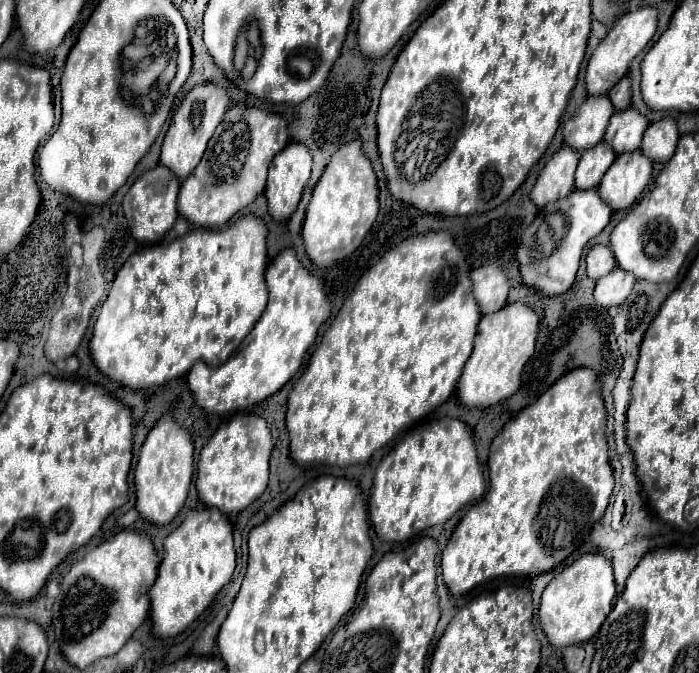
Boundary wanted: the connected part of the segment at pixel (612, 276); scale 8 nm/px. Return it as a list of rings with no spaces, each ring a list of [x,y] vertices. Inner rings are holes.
[[[616,266],[610,274],[606,274],[596,282],[596,290],[594,290],[596,304],[602,308],[620,306],[630,296],[634,282],[636,278],[632,272],[626,272]]]

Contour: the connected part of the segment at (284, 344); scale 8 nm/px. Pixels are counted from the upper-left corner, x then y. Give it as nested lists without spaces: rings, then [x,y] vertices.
[[[294,248],[282,250],[270,262],[266,270],[266,284],[270,292],[268,306],[244,338],[238,348],[238,356],[234,354],[220,366],[196,362],[190,368],[192,372],[188,372],[188,386],[198,406],[210,414],[244,410],[278,392],[300,370],[306,350],[318,336],[318,328],[332,314],[332,304],[324,292],[322,278],[310,274],[302,266]]]

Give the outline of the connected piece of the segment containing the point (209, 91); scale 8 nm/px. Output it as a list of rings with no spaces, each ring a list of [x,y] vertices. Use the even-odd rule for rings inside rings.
[[[198,84],[194,86],[182,100],[182,104],[176,108],[170,128],[164,136],[164,144],[162,144],[162,156],[160,156],[160,164],[168,166],[168,170],[172,170],[178,178],[186,178],[188,174],[194,172],[194,168],[198,166],[208,140],[212,138],[216,126],[222,122],[224,112],[228,110],[230,98],[228,92],[216,84]]]

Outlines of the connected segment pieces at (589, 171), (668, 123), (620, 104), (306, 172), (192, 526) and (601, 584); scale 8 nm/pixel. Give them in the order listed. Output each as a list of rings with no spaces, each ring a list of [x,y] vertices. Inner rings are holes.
[[[604,140],[598,142],[594,148],[584,150],[576,168],[576,188],[596,188],[614,160],[616,154]]]
[[[662,118],[652,122],[642,140],[642,152],[652,158],[652,162],[668,162],[676,150],[680,138],[674,118]]]
[[[624,76],[610,92],[608,92],[616,110],[624,110],[630,106],[630,78]]]
[[[290,142],[276,158],[268,170],[266,198],[268,212],[274,220],[288,220],[302,196],[302,190],[310,178],[312,158],[308,148],[300,142]]]
[[[190,510],[182,524],[164,540],[164,558],[158,568],[158,580],[150,590],[150,614],[154,636],[178,636],[184,632],[214,600],[218,590],[230,582],[236,568],[232,524],[220,510]]]
[[[584,554],[558,572],[546,586],[540,602],[540,628],[554,648],[568,644],[582,644],[590,640],[602,626],[604,618],[614,606],[614,570],[612,562],[602,554]]]

